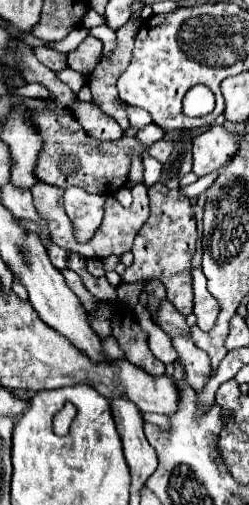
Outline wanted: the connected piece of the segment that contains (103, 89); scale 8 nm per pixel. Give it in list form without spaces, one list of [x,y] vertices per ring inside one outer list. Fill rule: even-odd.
[[[128,21],[124,27],[116,31],[118,49],[110,57],[102,59],[102,63],[96,67],[96,71],[90,75],[90,81],[88,81],[94,105],[100,107],[104,115],[112,117],[123,130],[127,130],[130,123],[124,111],[124,105],[118,97],[116,81],[130,65],[132,49],[134,49],[134,29],[138,29],[136,23]]]

